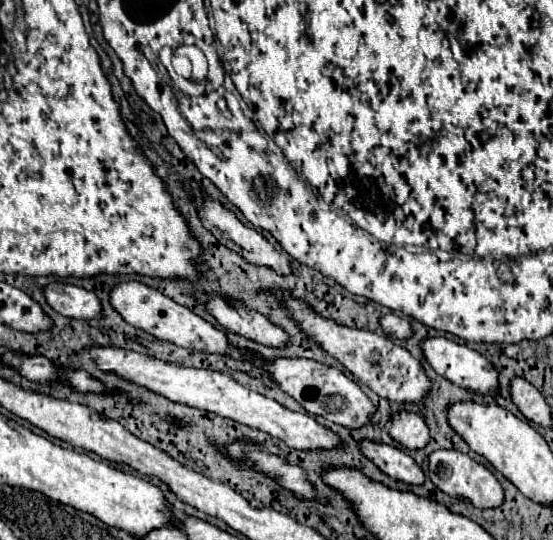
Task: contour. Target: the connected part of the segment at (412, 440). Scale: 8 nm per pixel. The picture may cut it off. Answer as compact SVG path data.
M402 413L394 415L388 425L390 437L402 445L404 449L424 449L430 443L430 431L424 423L424 419L416 413Z

